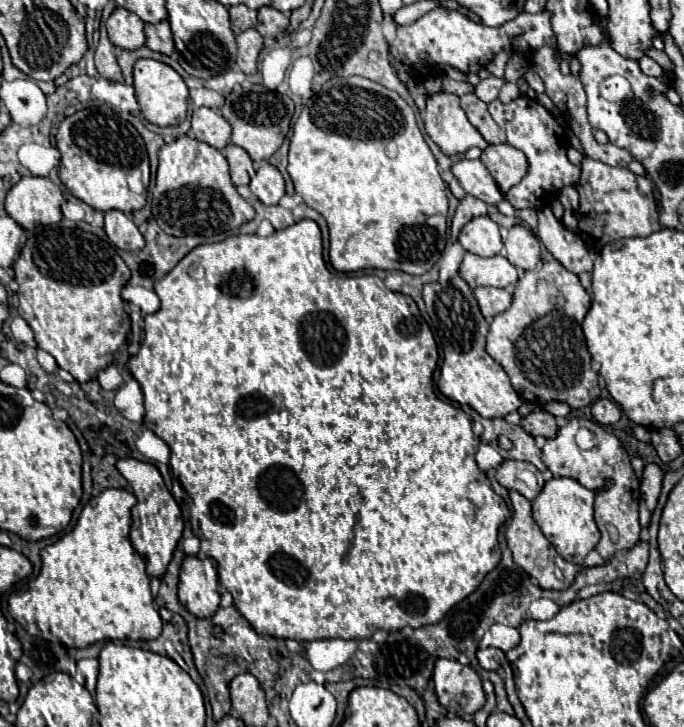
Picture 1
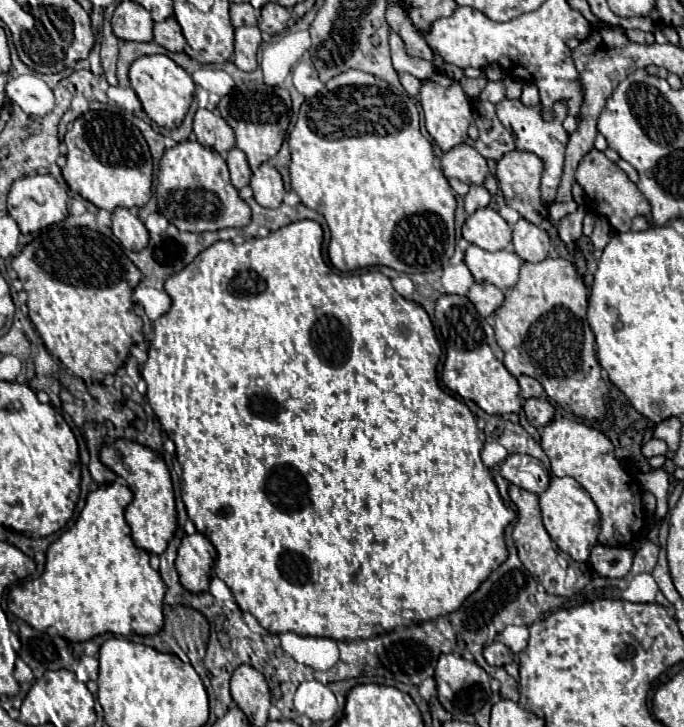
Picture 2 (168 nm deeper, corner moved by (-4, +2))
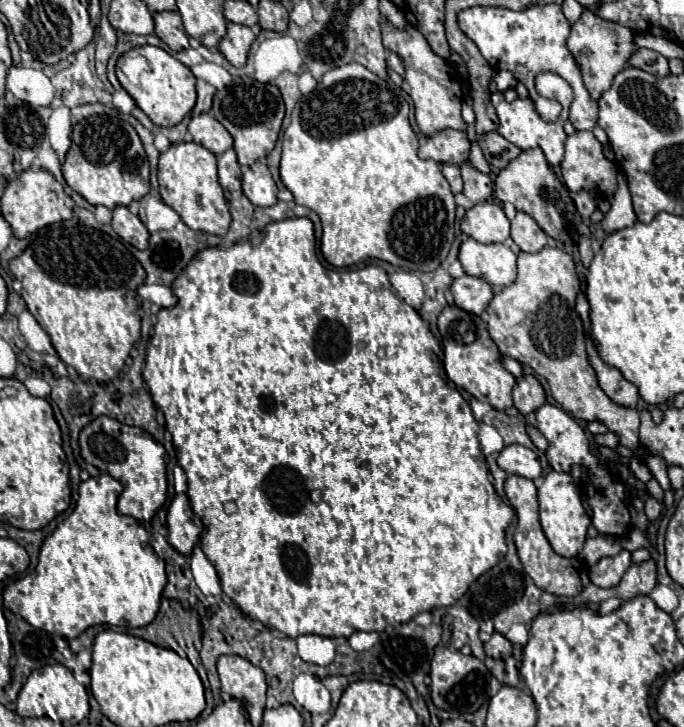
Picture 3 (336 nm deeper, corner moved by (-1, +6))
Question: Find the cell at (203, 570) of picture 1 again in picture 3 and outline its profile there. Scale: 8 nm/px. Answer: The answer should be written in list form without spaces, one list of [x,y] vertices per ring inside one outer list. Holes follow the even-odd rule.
[[[176,496],[168,510],[168,542],[172,548],[182,556],[190,556],[200,540],[202,530],[204,526],[194,516],[188,504],[188,496]]]

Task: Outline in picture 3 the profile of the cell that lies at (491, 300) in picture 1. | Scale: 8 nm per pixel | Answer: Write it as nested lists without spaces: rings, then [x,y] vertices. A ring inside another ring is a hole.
[[[464,274],[454,280],[452,296],[454,296],[454,304],[458,308],[480,316],[486,310],[486,306],[490,304],[494,294],[492,294],[492,286],[486,280]]]

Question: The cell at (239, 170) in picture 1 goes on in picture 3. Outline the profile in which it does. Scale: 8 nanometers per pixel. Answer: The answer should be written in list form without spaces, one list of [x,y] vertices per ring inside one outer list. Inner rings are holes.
[[[232,148],[218,156],[218,178],[224,190],[240,190],[242,186],[242,170]]]

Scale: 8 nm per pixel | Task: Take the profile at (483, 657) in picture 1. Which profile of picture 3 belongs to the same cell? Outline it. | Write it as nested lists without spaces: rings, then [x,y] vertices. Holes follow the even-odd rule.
[[[498,632],[490,636],[490,640],[484,644],[484,650],[494,660],[508,660],[512,656],[512,644]]]

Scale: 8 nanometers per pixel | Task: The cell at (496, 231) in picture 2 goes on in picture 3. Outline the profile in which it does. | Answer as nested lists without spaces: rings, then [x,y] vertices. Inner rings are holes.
[[[480,202],[472,206],[460,220],[460,228],[482,244],[504,242],[510,236],[510,222],[502,206],[496,202]]]

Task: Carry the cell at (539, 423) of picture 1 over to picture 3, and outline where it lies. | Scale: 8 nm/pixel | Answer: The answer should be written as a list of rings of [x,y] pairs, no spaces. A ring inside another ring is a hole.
[[[524,376],[516,382],[516,388],[512,392],[514,406],[520,410],[522,416],[534,414],[540,406],[546,404],[546,394],[542,384],[534,376]]]

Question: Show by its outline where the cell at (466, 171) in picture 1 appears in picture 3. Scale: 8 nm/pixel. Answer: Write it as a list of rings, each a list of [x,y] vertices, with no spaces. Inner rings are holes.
[[[444,130],[436,136],[426,138],[426,142],[418,150],[418,156],[434,160],[438,164],[462,166],[470,160],[470,140],[464,132]]]

